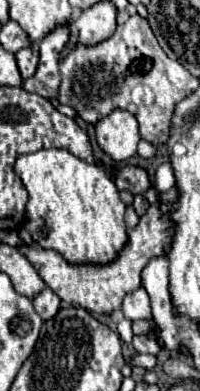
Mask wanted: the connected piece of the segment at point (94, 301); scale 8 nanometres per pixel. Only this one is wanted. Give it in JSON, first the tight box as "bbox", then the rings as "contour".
{"bbox":[18,203,174,313],"contour":[[[160,203],[152,205],[142,217],[138,227],[128,231],[128,243],[120,251],[118,259],[110,265],[68,265],[62,255],[56,251],[42,249],[38,245],[22,245],[18,247],[20,255],[24,255],[32,267],[38,271],[38,275],[44,279],[44,283],[66,303],[96,311],[96,313],[114,313],[120,309],[122,299],[140,287],[140,273],[146,267],[146,263],[152,257],[166,255],[172,239],[174,239],[174,221],[172,221],[172,209],[168,215],[162,215]]]}

